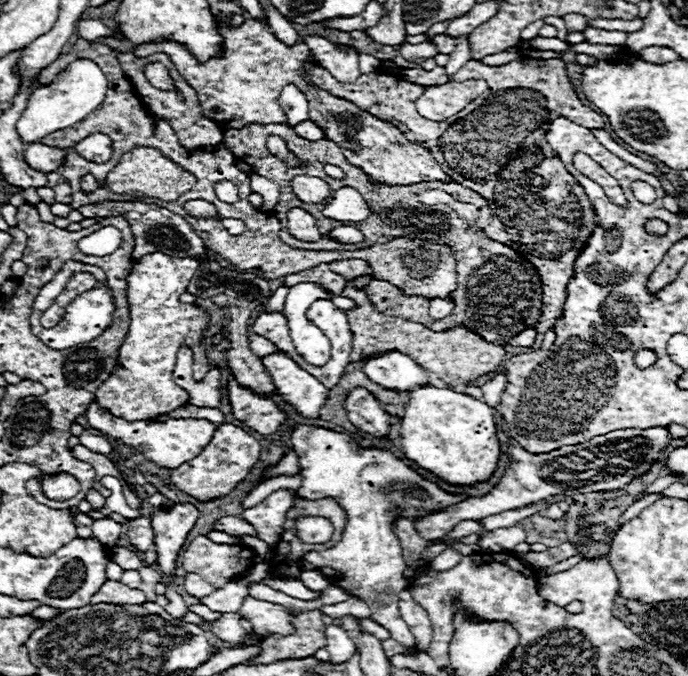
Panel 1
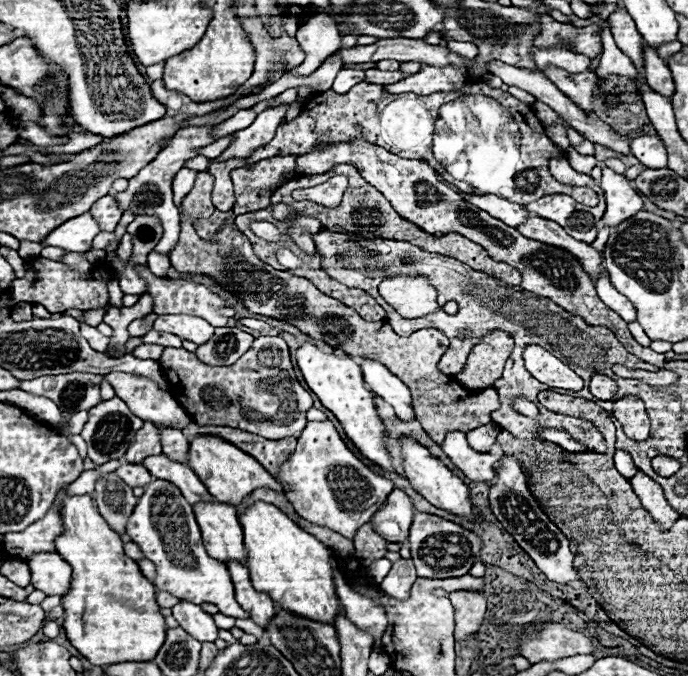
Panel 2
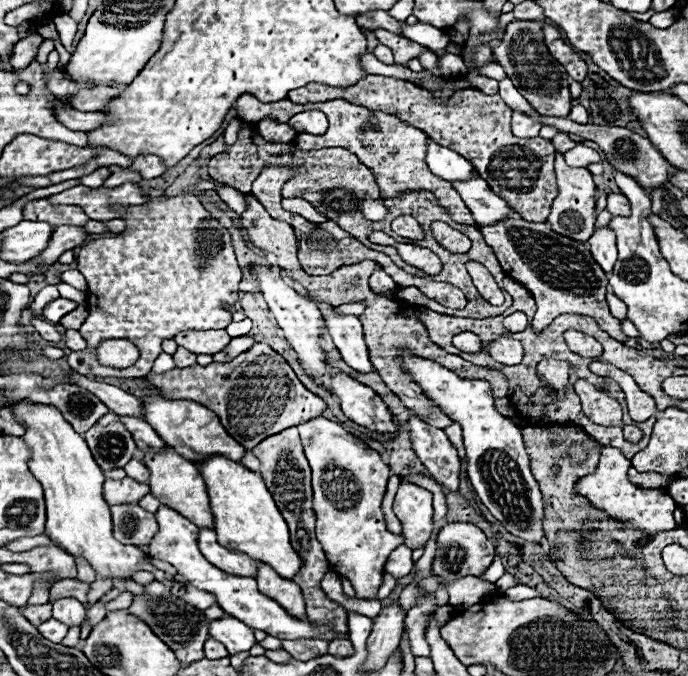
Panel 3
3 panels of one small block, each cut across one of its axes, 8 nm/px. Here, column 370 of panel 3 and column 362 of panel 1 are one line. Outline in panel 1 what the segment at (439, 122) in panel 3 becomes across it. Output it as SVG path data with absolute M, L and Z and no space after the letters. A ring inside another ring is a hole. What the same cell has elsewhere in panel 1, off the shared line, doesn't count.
M520 58L504 66L486 66L481 61L470 60L454 74L453 80L486 80L488 90L480 94L470 108L464 108L442 122L426 120L416 112L416 98L425 90L420 84L380 72L368 72L352 84L342 84L330 76L326 68L314 64L308 66L308 76L314 86L336 98L358 104L358 108L394 124L410 142L428 148L454 182L476 190L488 200L488 206L494 210L492 224L486 230L488 236L520 252L542 276L544 306L542 318L534 326L538 336L544 336L544 332L554 328L562 314L566 284L572 278L574 260L594 230L594 210L584 188L564 168L558 154L550 150L546 142L538 140L538 132L534 130L558 116L574 120L590 130L606 128L604 118L580 102L570 76L566 74L566 62ZM524 130L530 132L526 140Z

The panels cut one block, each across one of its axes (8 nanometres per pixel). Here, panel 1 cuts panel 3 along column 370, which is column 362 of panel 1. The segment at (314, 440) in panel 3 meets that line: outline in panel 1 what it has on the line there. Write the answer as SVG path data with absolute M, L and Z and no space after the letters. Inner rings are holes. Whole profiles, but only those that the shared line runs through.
M298 426L292 432L292 448L296 448L296 454L300 458L300 474L302 474L302 496L308 500L320 500L320 498L336 498L342 508L346 508L348 514L348 524L344 528L341 540L328 550L320 552L308 552L304 556L306 562L314 564L334 586L344 588L352 596L362 598L370 608L372 614L370 618L384 626L394 640L400 644L406 644L406 654L416 652L416 640L408 628L408 624L400 618L398 614L398 594L408 588L408 580L402 576L406 564L402 560L402 548L398 536L392 532L396 514L404 516L426 516L426 512L434 512L434 508L446 508L446 504L456 504L466 500L466 496L452 496L438 488L434 482L418 476L410 466L406 466L400 458L392 456L388 450L378 450L378 448L360 448L350 436L332 432L326 428L316 428L316 426Z

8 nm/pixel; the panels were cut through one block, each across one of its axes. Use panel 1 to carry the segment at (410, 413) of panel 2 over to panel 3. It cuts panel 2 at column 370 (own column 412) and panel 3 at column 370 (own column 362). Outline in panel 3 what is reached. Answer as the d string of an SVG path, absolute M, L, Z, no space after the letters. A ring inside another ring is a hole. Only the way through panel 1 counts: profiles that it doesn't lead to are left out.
M334 307L320 310L325 318L330 336L334 338L336 348L340 350L344 362L356 372L368 374L372 372L372 364L368 360L368 350L364 344L364 332L358 316L338 316Z

